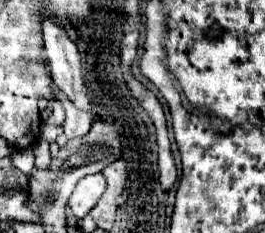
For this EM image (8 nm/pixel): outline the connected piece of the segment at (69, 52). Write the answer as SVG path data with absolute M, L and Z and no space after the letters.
M54 19L42 21L44 31L44 51L50 61L50 73L56 87L76 105L82 109L90 109L86 85L82 79L82 65L76 45L70 37L60 29Z

